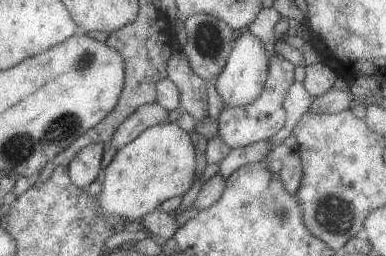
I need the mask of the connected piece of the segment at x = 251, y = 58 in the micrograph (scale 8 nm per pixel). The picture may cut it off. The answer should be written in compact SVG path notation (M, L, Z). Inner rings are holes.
M248 29L238 32L232 52L227 58L224 70L214 80L216 90L223 100L223 106L245 107L252 104L262 94L269 75L268 56L264 43Z

